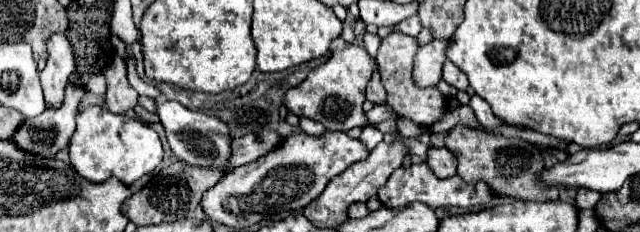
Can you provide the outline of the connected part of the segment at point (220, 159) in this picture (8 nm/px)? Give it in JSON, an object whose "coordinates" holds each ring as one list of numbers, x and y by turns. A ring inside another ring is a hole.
{"coordinates":[[162,100,158,102,158,116,162,120,162,126,166,130,166,140,170,144,170,150,174,152,174,156,190,166,204,166,204,168,218,168,222,172,226,172,232,148,230,148,230,126,226,122,222,122,216,116,208,116,202,112,192,112,186,106,182,106,180,102,168,102]]}

